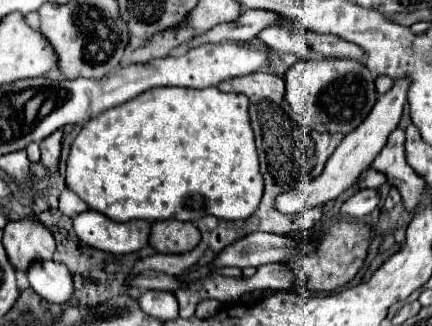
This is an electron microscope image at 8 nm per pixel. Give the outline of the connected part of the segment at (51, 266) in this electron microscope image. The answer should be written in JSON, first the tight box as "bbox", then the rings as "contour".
{"bbox":[26,261,72,303],"contour":[[[36,261],[26,275],[30,287],[50,303],[66,303],[72,295],[72,275],[64,263]]]}

